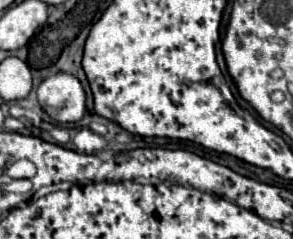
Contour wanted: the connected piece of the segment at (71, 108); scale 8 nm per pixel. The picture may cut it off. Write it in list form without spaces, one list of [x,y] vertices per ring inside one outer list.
[[[66,72],[48,76],[38,86],[40,106],[50,118],[62,124],[78,122],[84,116],[84,110],[86,110],[84,100],[86,96],[84,96],[80,80]]]

